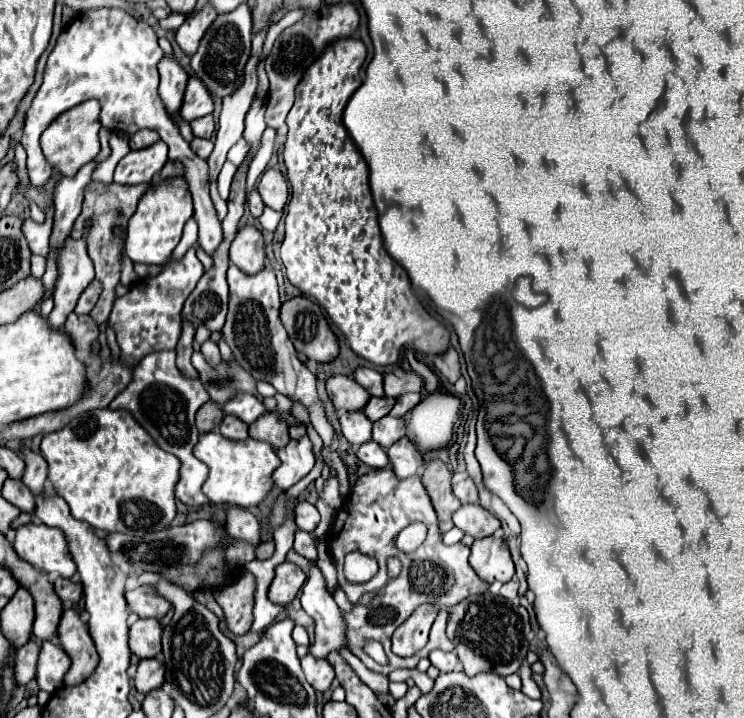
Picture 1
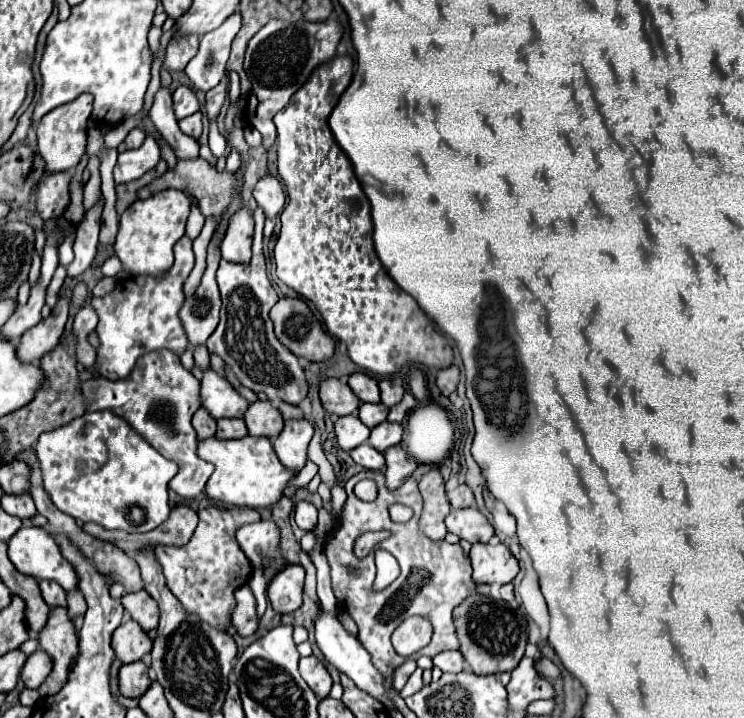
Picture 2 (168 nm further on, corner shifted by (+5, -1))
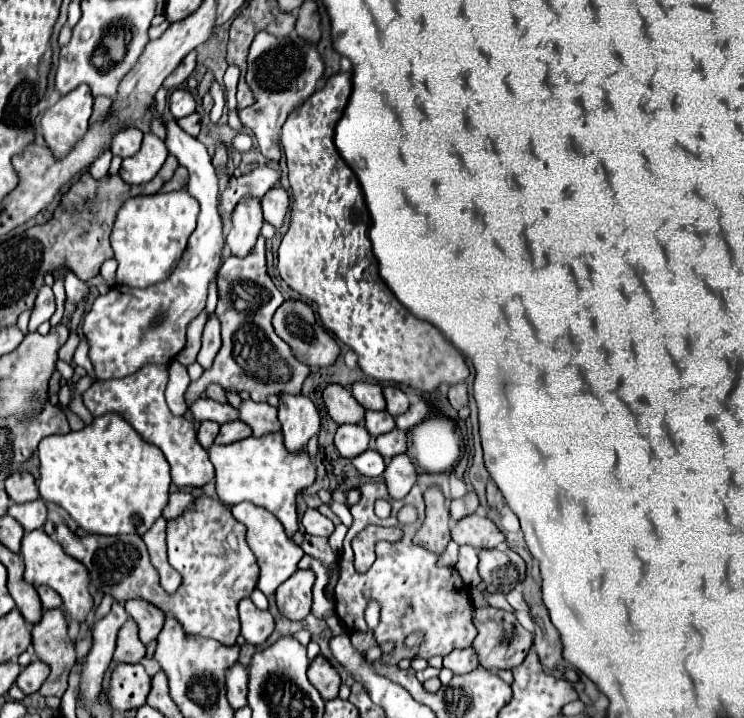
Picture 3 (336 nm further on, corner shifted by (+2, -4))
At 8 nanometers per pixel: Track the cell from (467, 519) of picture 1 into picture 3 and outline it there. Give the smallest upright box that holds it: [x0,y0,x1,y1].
[452,513,506,549]

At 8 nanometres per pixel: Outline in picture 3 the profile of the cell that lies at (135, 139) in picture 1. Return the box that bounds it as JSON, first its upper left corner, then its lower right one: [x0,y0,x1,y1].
[110,127,143,159]

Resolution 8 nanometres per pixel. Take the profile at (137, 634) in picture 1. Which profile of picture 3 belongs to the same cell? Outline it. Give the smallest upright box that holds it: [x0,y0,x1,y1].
[114,619,146,663]

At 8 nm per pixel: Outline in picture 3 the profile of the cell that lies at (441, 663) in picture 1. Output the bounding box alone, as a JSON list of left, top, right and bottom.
[444,647,478,675]

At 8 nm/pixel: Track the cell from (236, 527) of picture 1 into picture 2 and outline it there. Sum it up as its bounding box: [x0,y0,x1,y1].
[237,520,283,568]

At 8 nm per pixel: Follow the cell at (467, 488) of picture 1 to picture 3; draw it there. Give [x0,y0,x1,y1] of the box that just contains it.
[450,491,480,521]

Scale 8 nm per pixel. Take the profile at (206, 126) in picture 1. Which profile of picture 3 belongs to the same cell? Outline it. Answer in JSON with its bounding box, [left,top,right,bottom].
[178,113,200,137]

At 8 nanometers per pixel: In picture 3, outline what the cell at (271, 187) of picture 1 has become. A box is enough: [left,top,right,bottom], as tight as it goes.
[262,185,290,229]

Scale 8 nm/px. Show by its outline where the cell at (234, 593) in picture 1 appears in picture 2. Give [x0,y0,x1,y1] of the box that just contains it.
[231,584,259,636]

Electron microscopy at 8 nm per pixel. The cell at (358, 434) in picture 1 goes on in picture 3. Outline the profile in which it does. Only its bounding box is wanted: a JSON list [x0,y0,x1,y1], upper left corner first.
[334,423,370,459]

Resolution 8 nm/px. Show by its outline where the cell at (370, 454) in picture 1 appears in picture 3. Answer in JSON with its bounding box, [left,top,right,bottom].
[352,449,386,479]

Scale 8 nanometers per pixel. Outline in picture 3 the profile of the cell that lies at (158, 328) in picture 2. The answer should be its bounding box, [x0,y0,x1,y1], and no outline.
[82,121,224,379]

